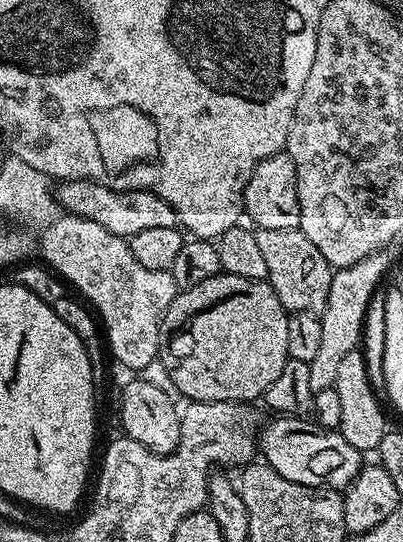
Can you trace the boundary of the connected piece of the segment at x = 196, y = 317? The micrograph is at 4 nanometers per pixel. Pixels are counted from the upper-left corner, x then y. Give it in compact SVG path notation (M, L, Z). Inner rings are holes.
M220 272L212 279L204 279L204 283L196 283L196 287L184 289L177 297L172 299L168 311L162 320L160 327L160 339L158 340L158 355L168 367L168 375L172 375L172 383L176 383L179 394L190 401L236 401L239 403L254 403L254 400L265 398L268 387L272 387L273 381L284 371L284 363L290 360L288 351L288 314L286 308L280 303L276 291L270 286L269 281L253 281L252 279L240 279L240 275Z

